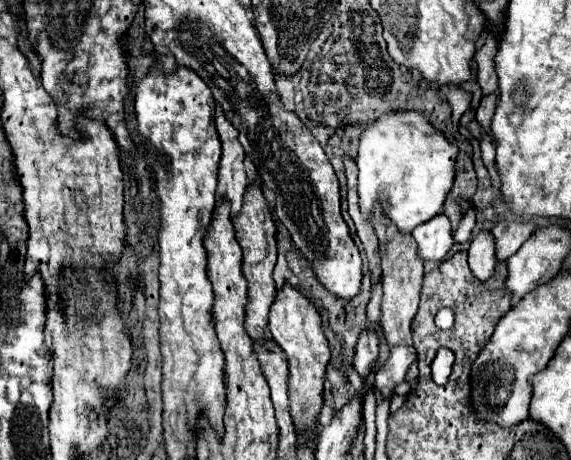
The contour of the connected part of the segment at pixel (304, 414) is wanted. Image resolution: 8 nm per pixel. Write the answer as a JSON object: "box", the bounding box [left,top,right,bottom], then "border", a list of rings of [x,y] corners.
{"box":[267,282,329,438],"border":[[[285,282],[275,292],[275,300],[269,312],[267,324],[271,338],[287,352],[289,362],[289,404],[291,416],[297,426],[311,428],[311,438],[321,432],[319,410],[323,406],[323,382],[325,382],[325,366],[329,362],[329,344],[321,330],[321,316],[315,306],[301,294],[299,288]]]}

